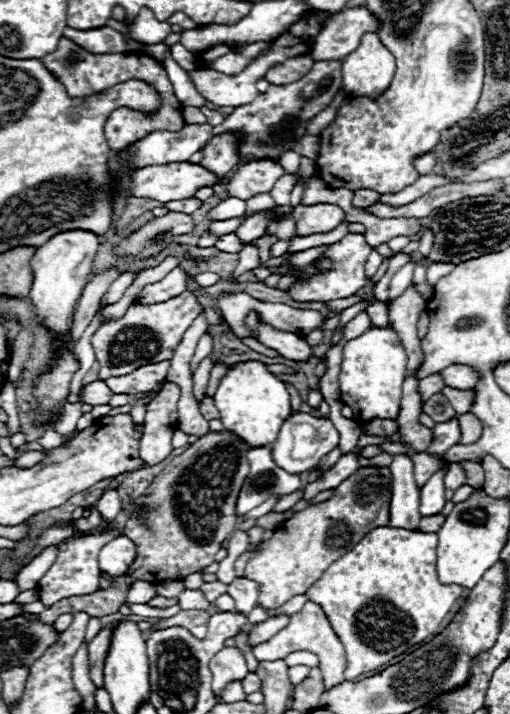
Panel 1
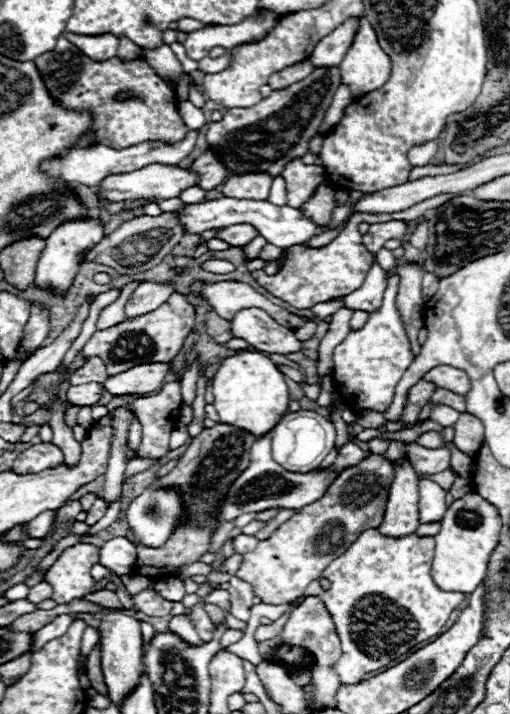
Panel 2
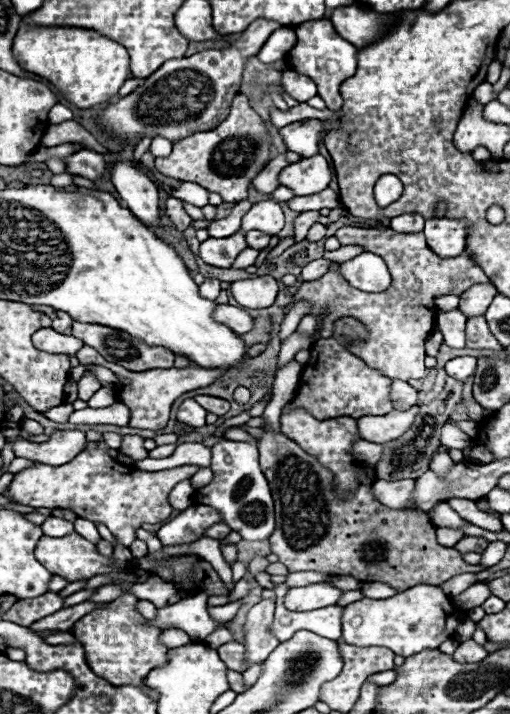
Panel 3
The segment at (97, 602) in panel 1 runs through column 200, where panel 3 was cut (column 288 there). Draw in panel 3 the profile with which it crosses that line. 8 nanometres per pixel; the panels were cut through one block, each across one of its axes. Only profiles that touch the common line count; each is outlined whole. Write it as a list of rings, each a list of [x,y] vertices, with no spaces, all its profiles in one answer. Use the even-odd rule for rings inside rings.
[[[264,430],[264,434],[258,438],[258,448],[260,448],[260,466],[262,466],[264,476],[266,476],[268,482],[270,482],[272,496],[274,496],[274,504],[276,504],[276,530],[274,530],[274,534],[270,536],[270,548],[272,548],[272,552],[278,556],[278,560],[288,566],[290,572],[308,572],[308,570],[314,570],[314,572],[324,572],[324,574],[332,574],[332,576],[354,576],[354,578],[360,580],[360,582],[384,582],[384,584],[390,584],[390,586],[394,586],[396,590],[404,592],[404,590],[408,590],[408,588],[412,588],[412,586],[418,586],[418,584],[434,584],[434,586],[438,586],[438,584],[446,582],[448,578],[452,578],[452,576],[456,576],[456,574],[482,572],[482,570],[486,570],[486,568],[480,568],[480,566],[466,564],[466,562],[462,560],[462,556],[456,554],[458,550],[440,546],[440,544],[436,542],[436,528],[430,524],[428,514],[422,514],[422,512],[418,512],[418,510],[390,510],[388,506],[382,506],[382,504],[374,498],[374,494],[370,494],[370,486],[360,486],[360,488],[354,492],[354,496],[348,498],[348,500],[338,498],[336,492],[334,492],[334,488],[332,488],[332,474],[330,474],[324,466],[320,466],[314,456],[306,454],[296,442],[292,442],[290,438],[286,438],[286,434],[274,432],[274,430]]]

